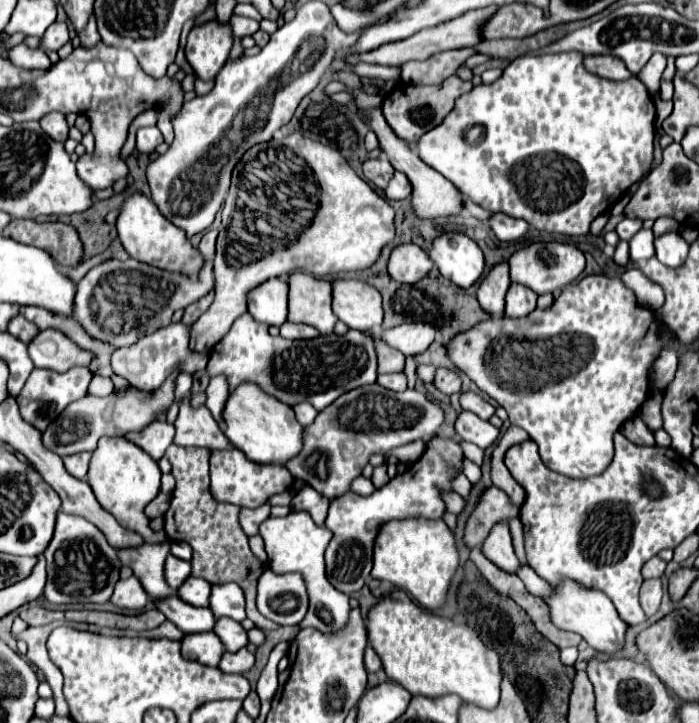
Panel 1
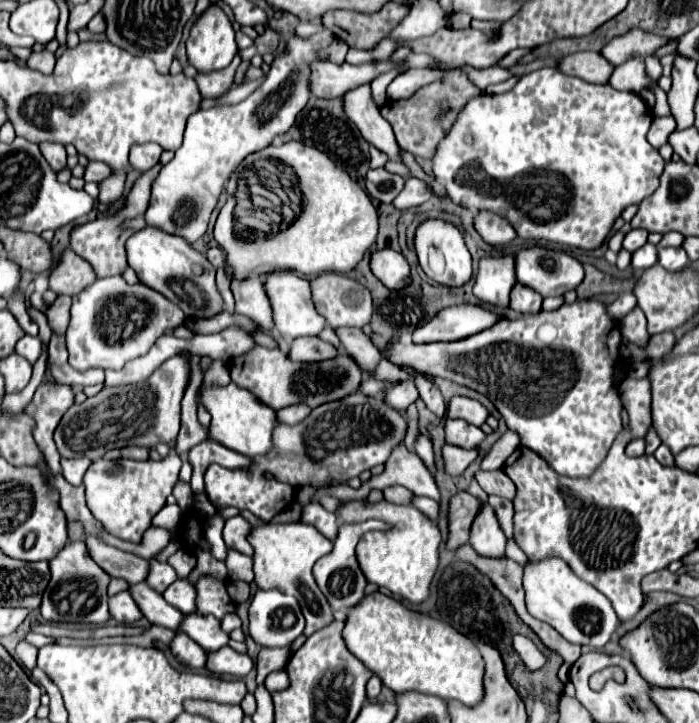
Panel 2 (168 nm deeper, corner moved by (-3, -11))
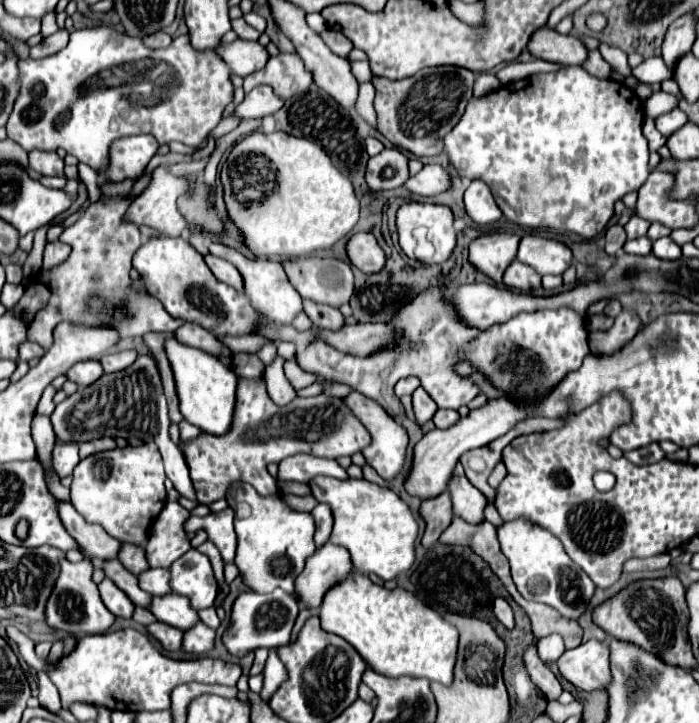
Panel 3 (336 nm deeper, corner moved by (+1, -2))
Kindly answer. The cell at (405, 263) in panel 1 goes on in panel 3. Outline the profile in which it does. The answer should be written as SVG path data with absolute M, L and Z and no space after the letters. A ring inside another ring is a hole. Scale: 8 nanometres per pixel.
M371 233L353 235L347 243L347 253L351 263L363 273L379 273L387 263L383 249L379 247Z

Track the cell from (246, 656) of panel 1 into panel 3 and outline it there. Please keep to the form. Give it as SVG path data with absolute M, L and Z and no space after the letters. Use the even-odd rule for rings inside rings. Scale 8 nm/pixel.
M207 625L195 627L195 631L185 631L187 639L183 639L183 651L193 653L193 655L203 655L209 653L215 647L215 631Z

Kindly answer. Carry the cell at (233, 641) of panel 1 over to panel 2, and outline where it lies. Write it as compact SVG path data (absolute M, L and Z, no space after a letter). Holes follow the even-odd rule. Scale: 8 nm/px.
M197 612L187 616L183 622L183 634L191 636L191 640L195 640L207 652L219 650L229 642L229 634L221 630L221 622L215 620L215 616L199 616Z

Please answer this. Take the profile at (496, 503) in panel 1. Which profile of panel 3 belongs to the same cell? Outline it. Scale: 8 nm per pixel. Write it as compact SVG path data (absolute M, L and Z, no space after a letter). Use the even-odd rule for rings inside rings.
M449 491L437 495L437 497L431 497L431 499L425 499L421 503L421 515L425 517L427 521L427 529L423 533L423 539L421 543L425 547L431 547L433 543L437 543L437 539L441 537L441 533L451 525L453 521L453 503L451 503L451 495Z

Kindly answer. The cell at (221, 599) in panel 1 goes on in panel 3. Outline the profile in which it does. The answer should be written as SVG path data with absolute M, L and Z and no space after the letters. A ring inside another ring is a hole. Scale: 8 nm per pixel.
M197 549L187 551L171 565L171 587L175 587L175 593L189 597L195 609L213 607L219 593L211 563Z

